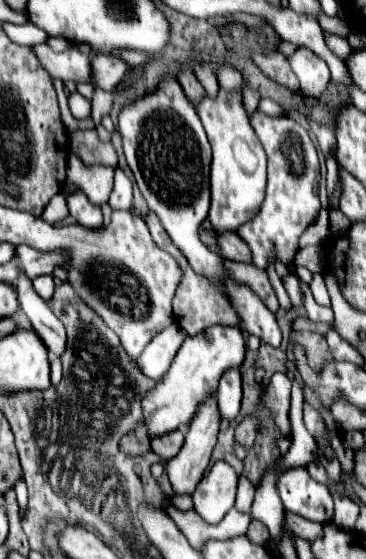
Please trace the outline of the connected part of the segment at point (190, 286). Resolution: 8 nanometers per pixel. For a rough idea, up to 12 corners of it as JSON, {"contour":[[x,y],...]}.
{"contour":[[154,213],[154,243],[180,263],[172,303],[176,323],[198,335],[206,327],[240,325],[218,285],[196,275]]}

